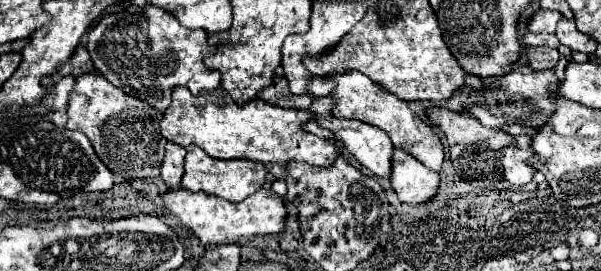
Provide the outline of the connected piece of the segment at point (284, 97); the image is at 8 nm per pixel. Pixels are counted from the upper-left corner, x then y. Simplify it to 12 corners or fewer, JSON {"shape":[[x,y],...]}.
{"shape":[[275,76],[257,98],[283,108],[307,110],[311,96],[295,96],[287,80]]}

